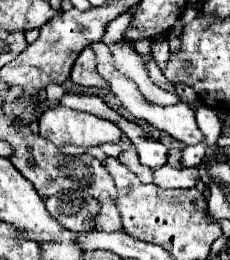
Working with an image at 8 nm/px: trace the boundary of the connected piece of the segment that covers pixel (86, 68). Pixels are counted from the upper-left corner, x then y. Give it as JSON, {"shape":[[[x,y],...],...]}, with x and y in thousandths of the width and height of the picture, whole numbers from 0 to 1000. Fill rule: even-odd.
{"shape":[[[370,181],[352,212],[335,219],[317,265],[309,265],[309,312],[361,335],[404,342],[465,342],[465,312],[422,281],[422,227],[404,219],[404,188]]]}

